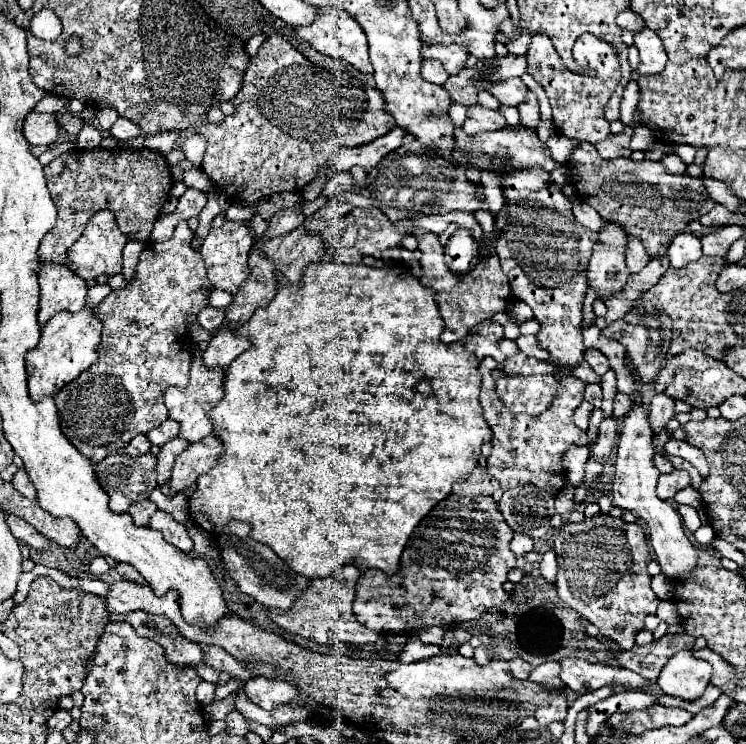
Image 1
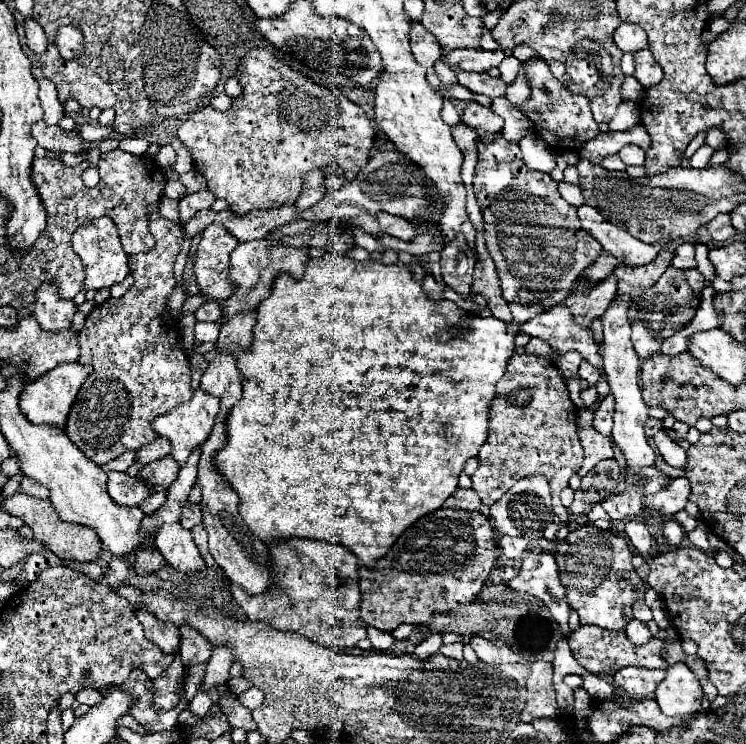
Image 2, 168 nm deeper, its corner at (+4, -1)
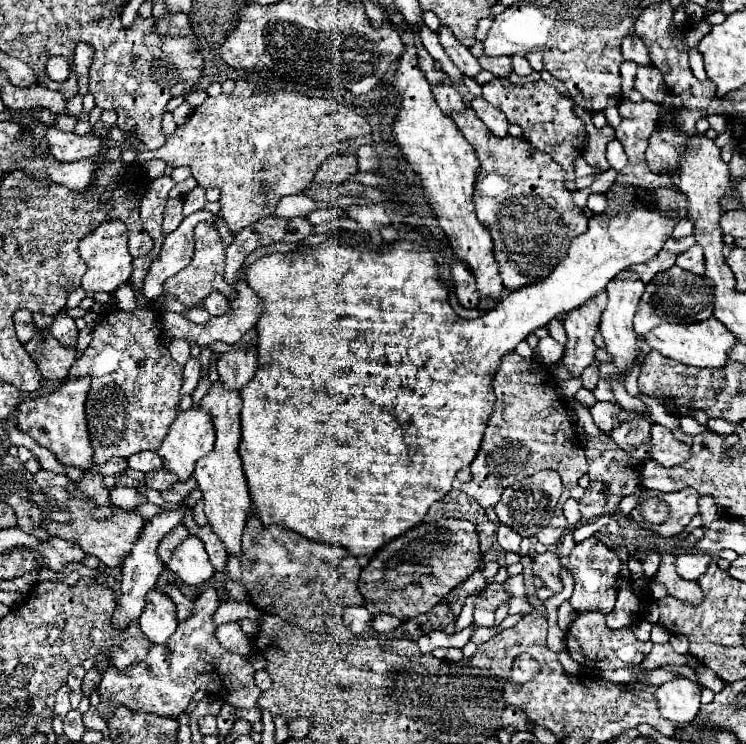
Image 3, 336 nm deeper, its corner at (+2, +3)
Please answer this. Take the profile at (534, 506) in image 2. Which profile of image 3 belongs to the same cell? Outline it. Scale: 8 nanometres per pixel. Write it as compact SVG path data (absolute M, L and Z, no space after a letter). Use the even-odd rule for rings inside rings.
M539 471L533 477L517 481L513 487L507 487L501 495L501 501L495 505L495 513L503 525L513 527L521 537L533 537L537 529L549 525L559 495L563 491L563 483L557 471Z

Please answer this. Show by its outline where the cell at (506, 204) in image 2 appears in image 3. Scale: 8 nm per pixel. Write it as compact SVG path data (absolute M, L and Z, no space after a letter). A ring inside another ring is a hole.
M467 107L463 113L451 111L449 117L455 121L457 129L465 135L465 139L475 147L475 153L481 161L481 173L475 183L473 203L477 209L479 221L491 231L495 241L495 259L499 263L501 279L507 291L515 291L515 287L523 287L523 283L535 283L535 279L541 279L559 263L559 257L563 257L563 251L567 251L567 243L581 235L587 229L587 217L581 213L581 209L573 203L571 193L567 191L565 183L567 175L561 169L561 165L547 153L535 151L531 143L527 143L523 137L495 137L491 131L483 125L483 121L475 115L471 107Z

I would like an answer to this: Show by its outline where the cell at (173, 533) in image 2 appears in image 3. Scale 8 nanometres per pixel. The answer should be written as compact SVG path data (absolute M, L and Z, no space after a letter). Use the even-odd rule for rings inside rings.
M189 535L175 551L167 567L181 577L187 585L201 585L209 581L215 573L213 565L209 563L209 555L203 547L203 541L195 535Z

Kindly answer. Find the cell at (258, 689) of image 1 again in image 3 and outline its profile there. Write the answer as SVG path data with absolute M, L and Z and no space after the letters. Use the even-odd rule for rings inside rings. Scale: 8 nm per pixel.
M213 587L205 589L195 601L193 601L193 613L179 623L177 631L171 635L171 639L165 645L151 645L147 651L147 657L139 663L129 665L127 669L119 671L115 667L109 667L101 679L99 693L101 693L101 703L99 703L99 715L105 719L111 715L111 707L127 705L131 711L147 711L147 713L157 713L163 717L177 717L183 713L193 699L197 691L207 691L213 697L219 697L221 701L229 703L233 709L249 709L257 705L257 699L261 695L261 689L255 685L255 669L249 661L249 657L235 655L221 647L221 643L215 637L217 625L213 623L213 615L219 607L219 595Z

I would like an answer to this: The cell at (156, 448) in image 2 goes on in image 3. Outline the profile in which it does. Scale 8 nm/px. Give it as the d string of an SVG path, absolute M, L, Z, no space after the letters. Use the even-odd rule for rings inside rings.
M145 451L145 453L139 453L139 455L133 455L129 459L129 467L135 469L135 471L143 471L143 473L149 473L149 471L157 471L163 467L163 461L159 459L157 453L153 451Z

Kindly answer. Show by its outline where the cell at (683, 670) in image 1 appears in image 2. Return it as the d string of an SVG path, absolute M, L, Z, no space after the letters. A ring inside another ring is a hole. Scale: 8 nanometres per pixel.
M685 663L667 667L665 679L657 685L657 703L669 717L685 717L701 709L703 689Z

